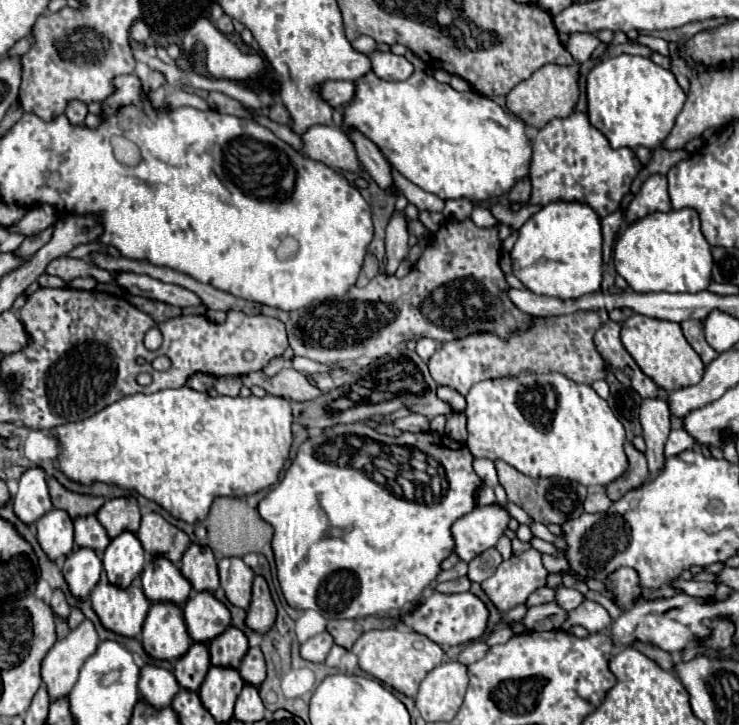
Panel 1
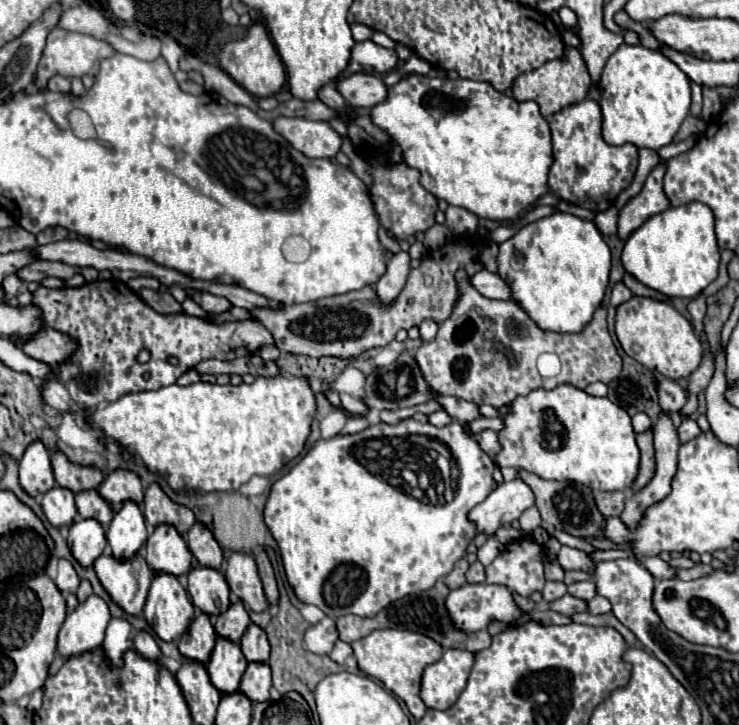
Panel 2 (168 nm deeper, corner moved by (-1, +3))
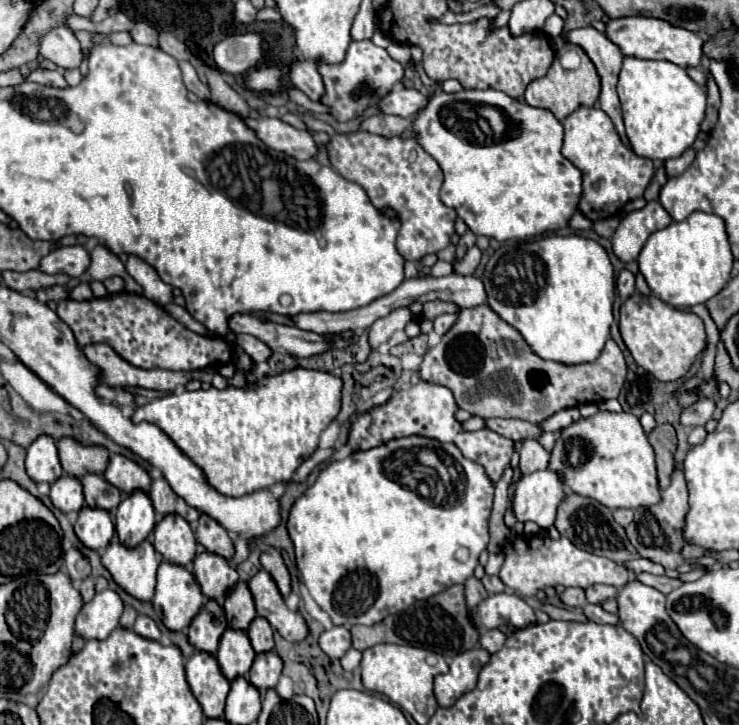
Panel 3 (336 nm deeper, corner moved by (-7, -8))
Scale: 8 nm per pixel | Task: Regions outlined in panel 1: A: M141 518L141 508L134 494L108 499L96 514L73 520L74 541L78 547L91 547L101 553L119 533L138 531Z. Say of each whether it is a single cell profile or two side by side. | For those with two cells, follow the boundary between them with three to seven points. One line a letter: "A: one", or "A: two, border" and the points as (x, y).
A: two, border (96, 514), (96, 519), (110, 538)

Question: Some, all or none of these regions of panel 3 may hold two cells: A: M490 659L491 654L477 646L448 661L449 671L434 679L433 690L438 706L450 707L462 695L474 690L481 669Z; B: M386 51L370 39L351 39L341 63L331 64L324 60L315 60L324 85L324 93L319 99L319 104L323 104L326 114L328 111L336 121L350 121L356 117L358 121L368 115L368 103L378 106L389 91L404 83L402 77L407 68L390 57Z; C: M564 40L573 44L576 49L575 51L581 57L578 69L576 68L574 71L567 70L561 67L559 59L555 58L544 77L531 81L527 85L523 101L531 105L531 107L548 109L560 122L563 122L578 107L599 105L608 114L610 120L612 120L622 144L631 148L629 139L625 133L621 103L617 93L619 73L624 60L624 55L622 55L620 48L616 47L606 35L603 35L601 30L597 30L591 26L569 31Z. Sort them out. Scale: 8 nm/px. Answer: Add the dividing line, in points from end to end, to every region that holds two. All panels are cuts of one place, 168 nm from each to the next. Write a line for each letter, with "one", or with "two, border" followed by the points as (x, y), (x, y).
A: one
B: one
C: two, border (575, 46), (577, 45), (587, 55), (599, 77), (600, 92), (596, 101), (597, 104)

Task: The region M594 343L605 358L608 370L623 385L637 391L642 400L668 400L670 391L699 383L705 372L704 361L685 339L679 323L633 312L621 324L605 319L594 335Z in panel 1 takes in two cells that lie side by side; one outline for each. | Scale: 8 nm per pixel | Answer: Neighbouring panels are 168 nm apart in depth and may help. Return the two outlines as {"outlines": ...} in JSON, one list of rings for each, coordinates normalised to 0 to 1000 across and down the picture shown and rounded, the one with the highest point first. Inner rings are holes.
{"outlines":[[[[857,430],[839,448],[843,479],[857,492],[865,509],[892,534],[907,541],[949,526],[955,503],[927,468],[922,447]]],[[[819,440],[816,450],[804,462],[805,479],[819,494],[823,510],[827,510],[843,531],[862,539],[869,552],[876,549],[904,552],[905,541],[876,520],[846,483],[840,473],[839,457],[839,446]]]]}

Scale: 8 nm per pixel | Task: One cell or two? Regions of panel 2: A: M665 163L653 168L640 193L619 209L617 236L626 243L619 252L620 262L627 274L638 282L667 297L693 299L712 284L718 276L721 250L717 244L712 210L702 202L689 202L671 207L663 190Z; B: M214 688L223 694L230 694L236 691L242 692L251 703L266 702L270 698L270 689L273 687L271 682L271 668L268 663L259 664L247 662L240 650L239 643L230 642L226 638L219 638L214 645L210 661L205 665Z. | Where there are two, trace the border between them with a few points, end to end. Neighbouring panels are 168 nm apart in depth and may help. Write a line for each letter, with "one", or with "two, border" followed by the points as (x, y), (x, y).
A: two, border (670, 207), (648, 217), (624, 240)
B: two, border (248, 663), (241, 675), (238, 686), (239, 690)

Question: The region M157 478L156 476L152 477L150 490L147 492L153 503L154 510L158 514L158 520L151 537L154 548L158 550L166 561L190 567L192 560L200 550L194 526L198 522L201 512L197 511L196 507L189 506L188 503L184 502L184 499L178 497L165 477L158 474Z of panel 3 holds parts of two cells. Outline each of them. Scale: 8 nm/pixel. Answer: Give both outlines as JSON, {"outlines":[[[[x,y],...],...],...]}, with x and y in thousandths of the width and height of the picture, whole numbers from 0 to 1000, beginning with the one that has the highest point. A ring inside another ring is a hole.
{"outlines":[[[[214,654],[212,659],[211,657],[206,658],[199,683],[202,683],[214,713],[240,709],[263,727],[271,714],[272,706],[267,705],[265,699],[256,698],[254,694],[249,692],[249,688],[241,686],[223,658]]],[[[240,709],[214,713],[204,743],[221,771],[246,781],[257,782],[271,759],[263,727]]]]}

